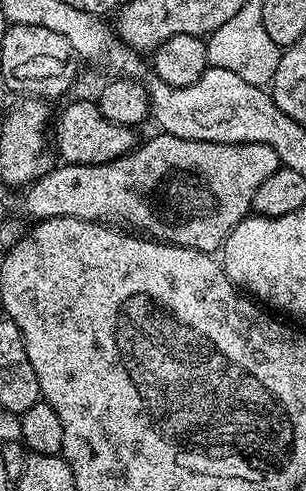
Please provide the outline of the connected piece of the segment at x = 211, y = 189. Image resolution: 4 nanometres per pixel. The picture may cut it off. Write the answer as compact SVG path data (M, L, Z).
M155 134L152 140L142 144L143 141L121 158L104 164L52 167L51 171L22 189L22 215L32 216L30 219L35 222L49 218L81 218L128 224L123 226L138 230L152 240L215 254L222 249L230 232L252 211L251 203L253 194L257 194L257 186L261 186L261 182L265 182L265 178L281 166L277 154L273 154L273 150L264 144L218 144L166 134Z

